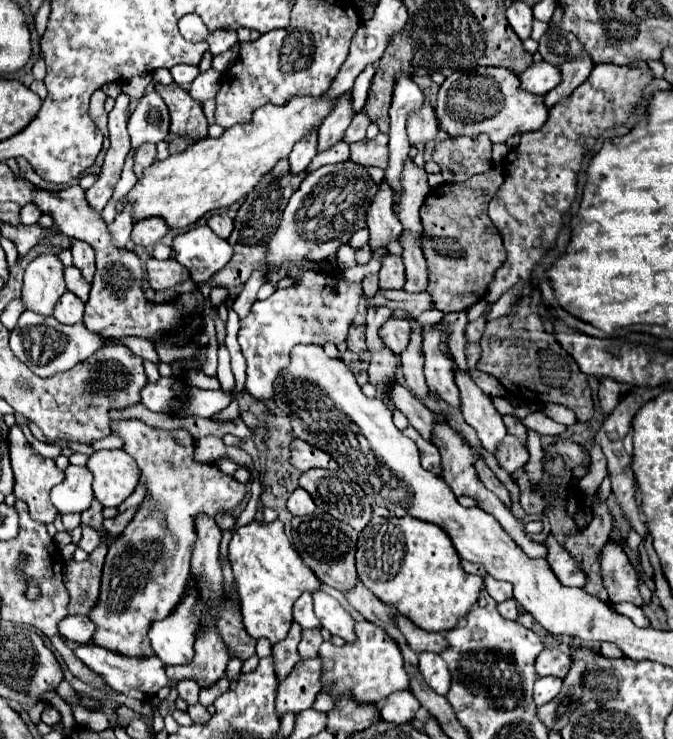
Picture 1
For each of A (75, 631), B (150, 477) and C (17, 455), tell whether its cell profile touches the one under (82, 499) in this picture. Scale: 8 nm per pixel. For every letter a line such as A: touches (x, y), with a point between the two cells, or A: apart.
A: apart
B: apart
C: touches (51, 490)

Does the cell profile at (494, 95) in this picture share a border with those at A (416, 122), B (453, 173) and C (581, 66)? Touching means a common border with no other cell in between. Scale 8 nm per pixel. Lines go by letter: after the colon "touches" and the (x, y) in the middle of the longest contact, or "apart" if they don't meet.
A: touches (435, 116)
B: touches (473, 137)
C: touches (551, 89)

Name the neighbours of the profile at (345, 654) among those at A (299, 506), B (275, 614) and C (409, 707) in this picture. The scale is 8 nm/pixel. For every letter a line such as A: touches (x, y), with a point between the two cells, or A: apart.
A: apart
B: apart
C: touches (391, 693)

